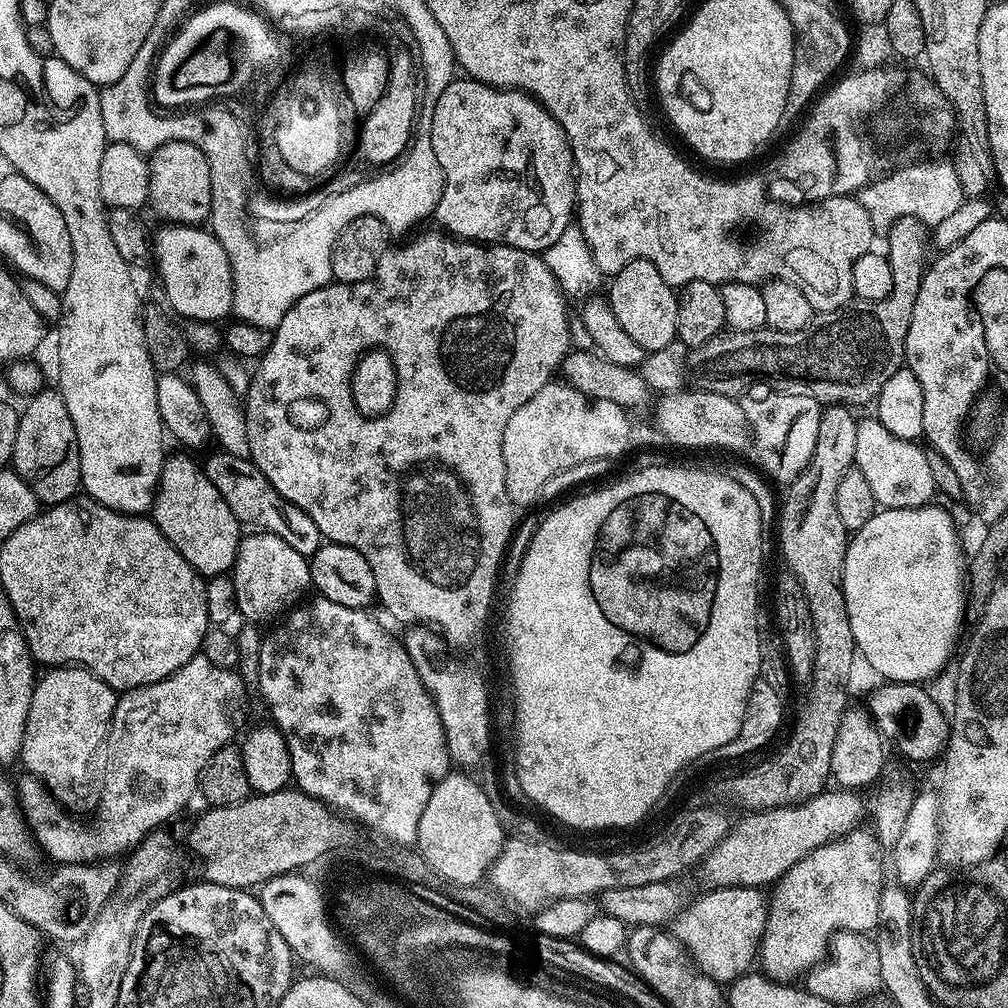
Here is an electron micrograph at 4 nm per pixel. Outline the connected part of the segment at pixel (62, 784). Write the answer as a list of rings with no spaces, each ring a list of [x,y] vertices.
[[[52,666],[48,672],[39,677],[32,690],[30,710],[26,718],[26,730],[22,738],[22,746],[18,753],[24,759],[23,771],[36,777],[57,801],[63,802],[72,796],[76,784],[80,784],[88,776],[88,763],[96,756],[96,751],[105,747],[108,730],[112,727],[112,715],[116,709],[118,693],[102,678],[85,668],[75,666]]]

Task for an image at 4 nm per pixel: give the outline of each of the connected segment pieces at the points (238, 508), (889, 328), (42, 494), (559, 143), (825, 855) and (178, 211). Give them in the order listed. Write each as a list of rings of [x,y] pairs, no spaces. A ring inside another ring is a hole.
[[[216,450],[206,462],[203,461],[202,467],[207,478],[217,487],[231,513],[240,523],[246,526],[250,524],[252,528],[273,533],[288,542],[298,553],[309,558],[320,548],[324,539],[314,520],[305,511],[281,498],[250,458]]]
[[[916,216],[900,217],[893,226],[886,233],[888,239],[888,248],[886,247],[887,255],[892,262],[892,269],[894,270],[894,286],[892,287],[891,296],[880,300],[877,304],[871,305],[863,312],[862,309],[856,308],[853,312],[849,310],[837,310],[834,312],[819,313],[813,319],[811,324],[805,326],[802,330],[794,330],[793,332],[779,332],[767,326],[759,328],[758,330],[750,330],[749,332],[733,332],[731,330],[725,331],[723,334],[714,337],[710,342],[706,342],[702,347],[695,349],[694,355],[691,357],[690,364],[700,375],[699,387],[705,392],[717,392],[723,396],[731,396],[733,398],[739,397],[741,394],[749,391],[759,380],[769,380],[771,387],[778,392],[789,392],[790,394],[806,394],[806,398],[814,398],[822,406],[831,406],[833,404],[843,404],[845,406],[857,406],[856,404],[870,405],[877,399],[880,391],[886,385],[886,380],[894,375],[900,368],[905,367],[904,363],[904,347],[906,346],[906,330],[910,330],[910,318],[914,318],[914,302],[918,302],[918,290],[924,281],[924,274],[928,270],[930,263],[930,255],[928,256],[928,244],[930,248],[930,228],[920,221]]]
[[[48,386],[37,392],[36,395],[27,397],[25,404],[28,405],[20,412],[18,434],[14,438],[11,467],[28,483],[30,490],[34,490],[41,505],[51,506],[71,500],[82,488],[80,483],[80,451],[78,450],[78,438],[74,434],[74,422],[70,418],[70,410],[66,410],[64,395],[55,387]]]
[[[455,78],[446,86],[446,90],[443,90],[437,102],[434,103],[430,140],[433,143],[435,157],[438,158],[438,163],[444,175],[442,198],[438,198],[434,220],[437,220],[445,228],[441,229],[449,237],[469,242],[479,242],[485,246],[505,244],[511,248],[521,248],[527,252],[543,254],[548,247],[557,242],[568,225],[573,223],[576,207],[576,177],[572,163],[572,147],[569,146],[568,139],[560,123],[528,93],[519,90],[492,88],[489,84],[483,84],[471,78]]]
[[[857,830],[849,832],[847,836],[843,836],[840,840],[831,840],[826,846],[822,846],[818,850],[811,852],[806,858],[802,858],[792,869],[790,869],[784,876],[781,876],[778,881],[778,889],[780,893],[777,894],[776,900],[771,901],[768,921],[766,922],[766,930],[764,931],[764,938],[760,941],[760,950],[758,953],[759,959],[764,960],[763,971],[767,973],[773,980],[781,982],[795,981],[795,976],[807,973],[808,969],[819,964],[821,960],[825,959],[826,953],[830,948],[830,941],[835,932],[863,932],[865,934],[871,933],[877,927],[879,922],[879,896],[883,888],[883,860],[882,849],[880,843],[876,841],[875,835],[871,831]]]
[[[181,140],[166,142],[161,148],[157,148],[155,152],[151,153],[148,169],[150,170],[150,194],[148,195],[150,208],[153,208],[158,215],[165,216],[165,221],[174,224],[200,226],[207,221],[212,205],[210,162],[206,158],[206,154],[202,150],[198,150],[198,146]]]

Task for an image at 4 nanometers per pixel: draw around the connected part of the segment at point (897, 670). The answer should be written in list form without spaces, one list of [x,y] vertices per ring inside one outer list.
[[[925,506],[923,508],[885,508],[877,510],[874,518],[870,518],[870,522],[866,522],[866,526],[862,526],[857,532],[849,539],[848,549],[846,550],[846,558],[844,559],[844,597],[846,598],[846,614],[850,614],[850,630],[854,630],[854,642],[856,643],[857,653],[865,660],[878,675],[884,676],[885,681],[899,682],[901,684],[915,684],[917,682],[928,682],[932,675],[943,666],[948,660],[948,655],[952,652],[952,647],[956,644],[956,635],[960,632],[960,624],[964,620],[964,598],[966,595],[966,572],[962,567],[962,560],[960,564],[960,544],[958,541],[958,530],[950,530],[950,525],[954,523],[953,517],[948,517],[942,509],[936,508],[937,506]]]

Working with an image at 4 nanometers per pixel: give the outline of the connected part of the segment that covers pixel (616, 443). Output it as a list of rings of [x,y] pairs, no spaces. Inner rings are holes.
[[[550,382],[542,390],[538,390],[538,394],[534,394],[534,398],[530,398],[530,402],[526,402],[526,406],[518,406],[518,410],[514,410],[514,418],[510,418],[510,422],[506,422],[506,434],[502,434],[502,458],[506,462],[506,490],[512,503],[517,506],[523,504],[532,504],[540,496],[540,487],[547,482],[551,476],[556,476],[559,472],[568,472],[571,468],[576,468],[579,464],[588,464],[591,460],[608,460],[611,456],[620,456],[628,448],[628,439],[632,436],[632,424],[628,421],[629,413],[625,409],[619,408],[614,402],[606,402],[605,400],[590,399],[586,394],[579,392],[577,388],[572,387],[567,382]]]

